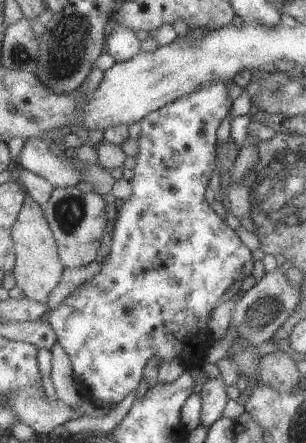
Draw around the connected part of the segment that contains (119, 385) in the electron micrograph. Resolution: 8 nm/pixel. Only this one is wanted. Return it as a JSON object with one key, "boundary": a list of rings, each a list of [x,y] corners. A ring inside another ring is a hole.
{"boundary":[[[215,81],[211,84],[200,86],[193,93],[178,98],[177,101],[173,101],[162,109],[149,113],[140,122],[142,124],[142,135],[138,140],[140,155],[136,159],[137,165],[134,168],[133,180],[130,182],[133,186],[133,191],[131,197],[123,202],[117,216],[110,252],[102,262],[101,272],[93,276],[91,281],[79,292],[72,292],[72,295],[69,294],[63,300],[61,306],[48,315],[52,327],[58,334],[58,341],[71,357],[79,391],[83,397],[89,396],[89,398],[99,399],[100,401],[119,404],[119,402],[123,402],[129,396],[129,392],[139,388],[139,384],[143,380],[143,374],[145,374],[145,366],[147,366],[147,362],[153,356],[159,358],[161,362],[169,359],[181,360],[181,354],[185,354],[187,344],[193,342],[193,336],[197,336],[199,332],[205,334],[209,332],[209,325],[215,310],[223,305],[219,300],[229,290],[229,286],[233,286],[235,282],[247,278],[253,272],[253,262],[255,260],[253,260],[252,251],[241,242],[241,238],[237,237],[237,232],[207,202],[209,180],[211,180],[211,174],[218,167],[217,133],[219,126],[223,124],[223,118],[227,118],[227,114],[231,112],[231,106],[233,106],[233,99],[231,98],[227,82]]]}

